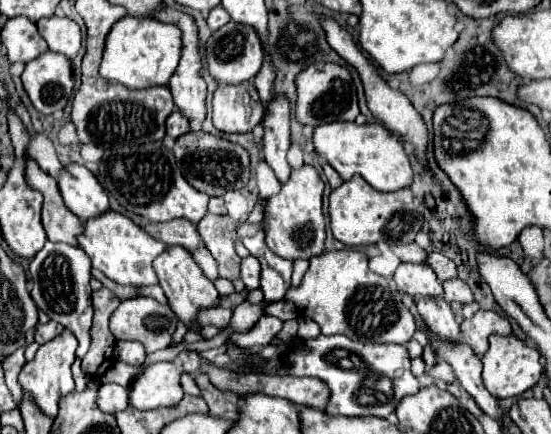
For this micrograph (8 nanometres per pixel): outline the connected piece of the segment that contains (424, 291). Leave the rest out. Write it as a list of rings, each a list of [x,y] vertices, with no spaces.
[[[403,262],[395,276],[393,276],[397,290],[409,296],[423,296],[423,298],[437,298],[443,296],[441,282],[433,274],[433,270],[425,264],[411,264]]]

